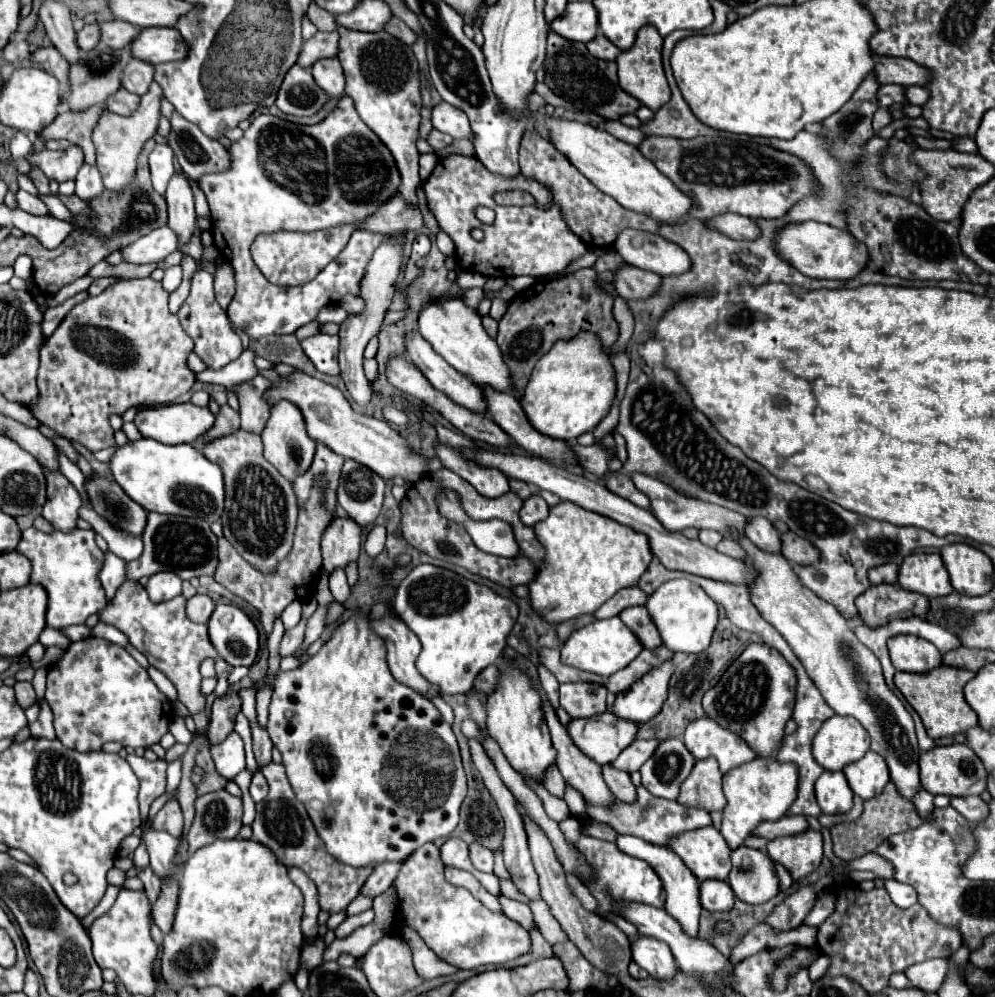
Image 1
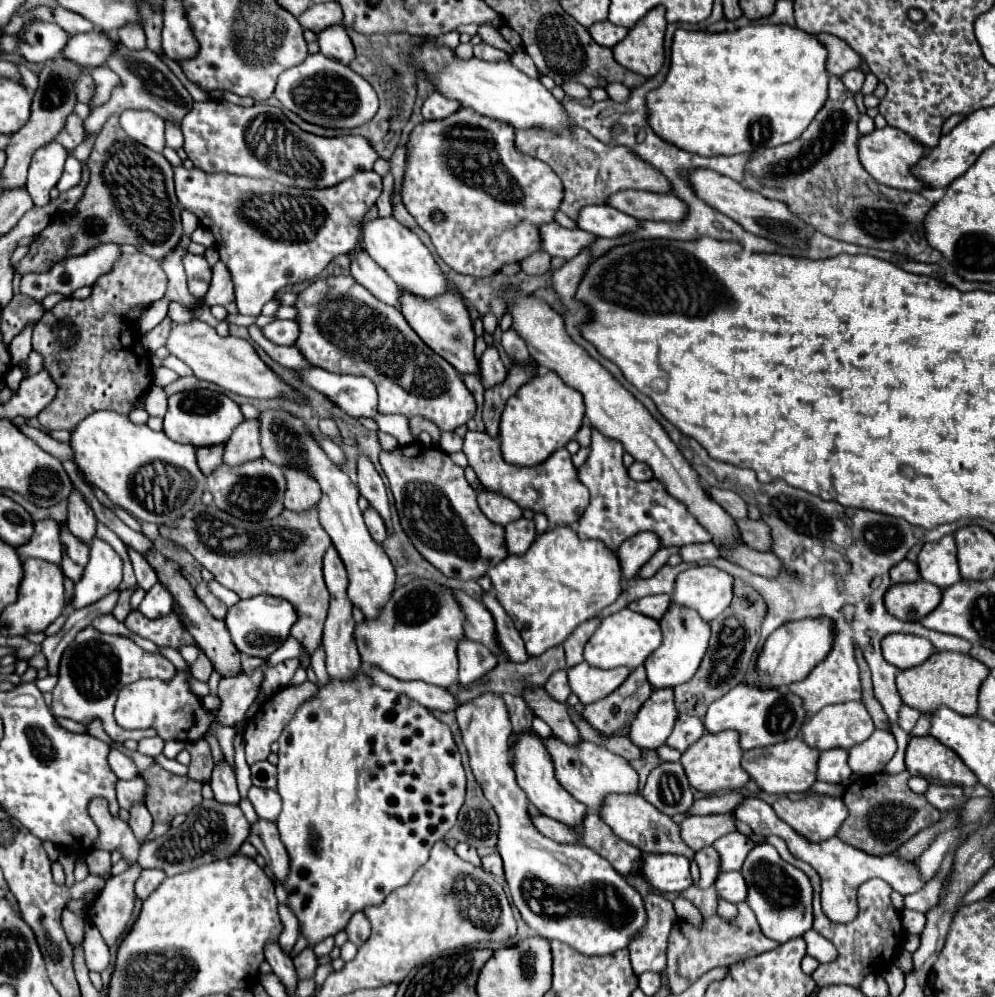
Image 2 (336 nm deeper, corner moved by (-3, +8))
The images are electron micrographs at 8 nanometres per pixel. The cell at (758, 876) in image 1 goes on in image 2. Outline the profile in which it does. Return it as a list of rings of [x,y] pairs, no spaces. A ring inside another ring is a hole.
[[[763,842],[757,844],[745,858],[741,874],[747,882],[747,904],[755,912],[757,922],[763,930],[765,936],[777,940],[779,944],[803,936],[813,924],[813,910],[811,910],[811,898],[813,898],[813,888],[809,878],[795,866],[787,864],[777,850]]]

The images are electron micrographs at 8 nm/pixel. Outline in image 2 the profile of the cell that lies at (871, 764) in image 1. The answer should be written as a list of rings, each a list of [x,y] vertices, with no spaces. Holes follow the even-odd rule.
[[[875,730],[865,742],[849,750],[849,768],[857,776],[877,774],[887,766],[895,750],[897,750],[897,744],[893,734],[885,730]]]

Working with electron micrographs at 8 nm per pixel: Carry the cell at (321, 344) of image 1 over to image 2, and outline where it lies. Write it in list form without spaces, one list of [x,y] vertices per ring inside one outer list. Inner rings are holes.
[[[275,320],[263,328],[263,334],[281,346],[295,346],[299,338],[299,324],[295,320]]]

